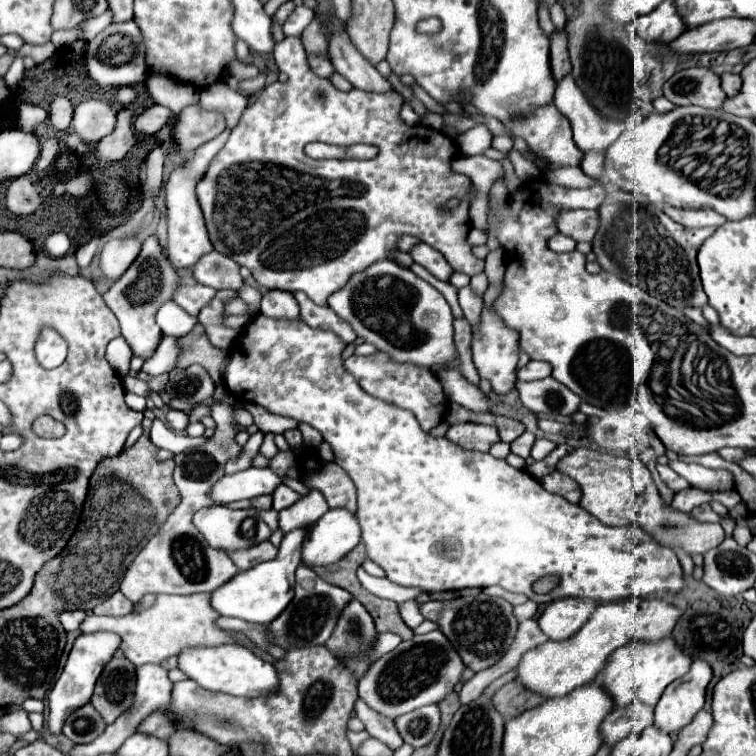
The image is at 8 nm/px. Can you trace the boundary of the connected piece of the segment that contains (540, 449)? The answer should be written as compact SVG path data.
M536 439L534 447L532 447L532 457L534 457L534 461L544 459L554 447L556 447L556 443L552 443L552 441L548 441L548 439Z

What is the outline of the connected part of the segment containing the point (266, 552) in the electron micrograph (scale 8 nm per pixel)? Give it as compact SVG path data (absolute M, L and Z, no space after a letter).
M264 541L256 547L250 547L250 549L244 549L244 551L230 551L228 557L234 561L234 565L240 571L246 571L250 567L256 567L258 563L276 559L276 553L278 553L278 547L274 547L270 541Z

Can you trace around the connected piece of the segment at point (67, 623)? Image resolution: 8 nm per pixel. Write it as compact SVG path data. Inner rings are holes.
M64 611L60 615L60 623L70 633L70 631L78 631L78 625L84 621L84 617L86 617L86 611Z

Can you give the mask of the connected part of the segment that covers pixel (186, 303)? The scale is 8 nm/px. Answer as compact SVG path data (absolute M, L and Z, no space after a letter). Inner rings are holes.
M178 269L178 277L180 277L180 283L174 291L174 301L190 315L198 315L200 309L204 305L210 303L210 299L214 297L216 289L212 287L206 287L206 285L200 285L194 277L192 277L192 271L190 269Z

